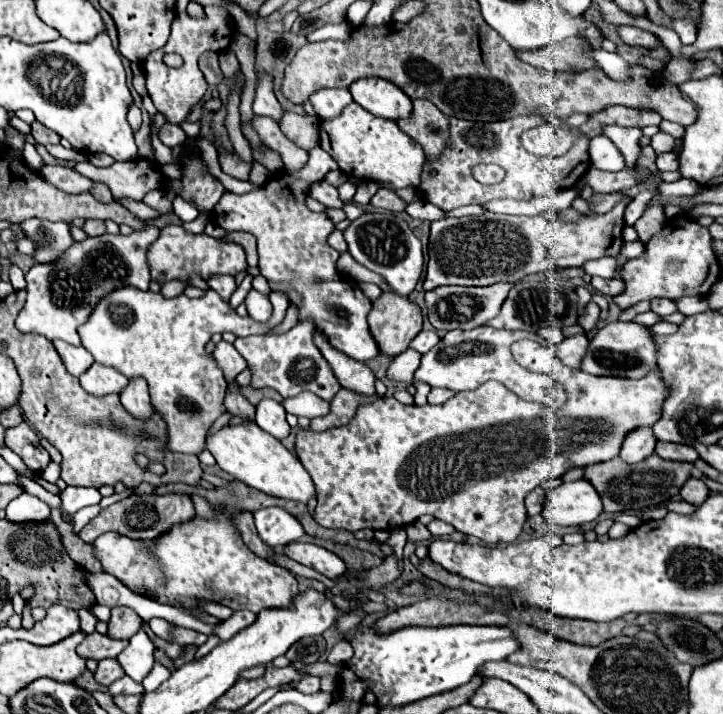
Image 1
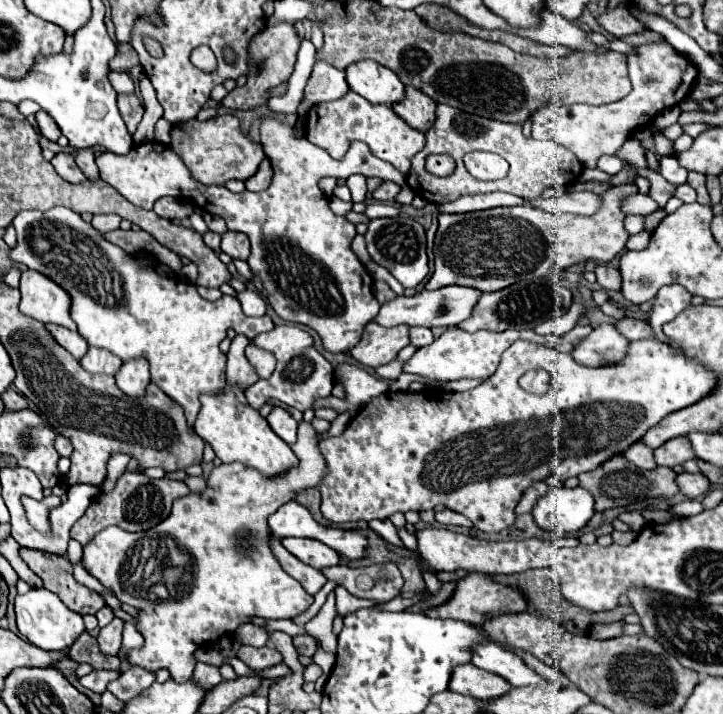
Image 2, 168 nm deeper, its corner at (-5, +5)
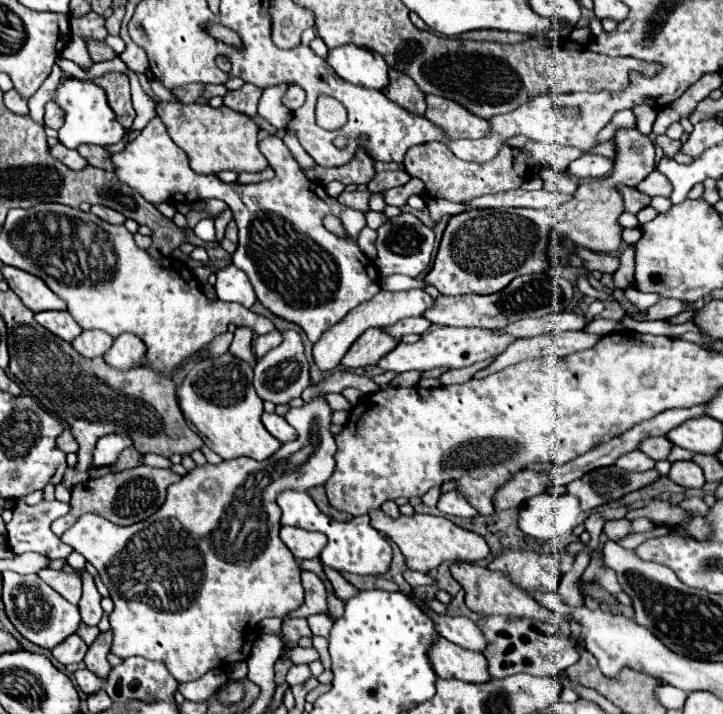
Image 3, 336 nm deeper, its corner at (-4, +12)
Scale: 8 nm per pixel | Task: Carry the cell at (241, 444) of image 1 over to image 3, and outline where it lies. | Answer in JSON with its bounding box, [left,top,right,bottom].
[178,352,282,460]

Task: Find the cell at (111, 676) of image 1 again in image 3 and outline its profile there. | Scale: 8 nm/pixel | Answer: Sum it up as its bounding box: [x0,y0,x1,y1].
[74,668,106,694]

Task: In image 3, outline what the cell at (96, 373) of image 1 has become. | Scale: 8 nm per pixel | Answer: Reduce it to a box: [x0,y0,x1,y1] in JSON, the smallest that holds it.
[74,330,114,358]

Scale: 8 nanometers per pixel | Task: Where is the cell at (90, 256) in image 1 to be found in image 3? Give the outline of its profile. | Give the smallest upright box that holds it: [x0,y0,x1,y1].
[2,266,66,312]

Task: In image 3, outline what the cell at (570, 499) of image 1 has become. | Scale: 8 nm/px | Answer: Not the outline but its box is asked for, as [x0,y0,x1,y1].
[520,494,580,540]

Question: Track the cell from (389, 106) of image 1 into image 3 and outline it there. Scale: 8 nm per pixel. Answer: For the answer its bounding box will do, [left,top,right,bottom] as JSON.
[328,44,390,90]

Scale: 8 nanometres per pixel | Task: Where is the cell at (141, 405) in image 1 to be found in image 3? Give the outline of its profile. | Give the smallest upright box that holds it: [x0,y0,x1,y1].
[104,334,146,370]

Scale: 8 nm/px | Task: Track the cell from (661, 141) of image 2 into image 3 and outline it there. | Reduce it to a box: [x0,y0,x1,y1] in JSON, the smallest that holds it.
[656,135,681,158]

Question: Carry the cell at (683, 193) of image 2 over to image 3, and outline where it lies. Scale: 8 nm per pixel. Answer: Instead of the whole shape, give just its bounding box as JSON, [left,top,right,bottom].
[636,170,672,198]

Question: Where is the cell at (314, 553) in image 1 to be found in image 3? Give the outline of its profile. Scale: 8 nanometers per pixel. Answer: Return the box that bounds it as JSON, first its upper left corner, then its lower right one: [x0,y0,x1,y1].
[280,526,328,560]

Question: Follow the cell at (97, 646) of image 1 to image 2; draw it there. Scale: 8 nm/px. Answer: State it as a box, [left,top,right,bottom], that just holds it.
[69,631,121,671]

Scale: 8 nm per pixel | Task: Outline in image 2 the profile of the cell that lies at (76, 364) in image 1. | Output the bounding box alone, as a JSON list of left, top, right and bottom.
[47,325,89,359]

